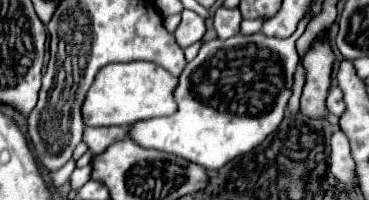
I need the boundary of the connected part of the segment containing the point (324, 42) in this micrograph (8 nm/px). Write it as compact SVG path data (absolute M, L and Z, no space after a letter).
M323 35L315 47L311 47L303 59L307 71L307 83L301 95L301 111L309 117L327 117L325 97L331 87L331 71L335 63L335 53L331 49L329 37Z

